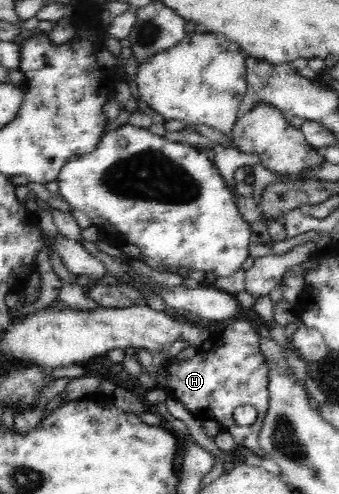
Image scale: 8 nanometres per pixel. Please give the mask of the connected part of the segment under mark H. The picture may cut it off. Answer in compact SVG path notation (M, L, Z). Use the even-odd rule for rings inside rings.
M234 320L232 324L228 324L221 331L207 335L206 342L202 341L200 352L195 354L192 360L178 360L174 364L168 364L164 368L162 378L164 375L168 376L170 394L178 402L182 402L198 420L221 422L224 431L232 435L237 446L244 446L250 452L254 452L260 457L266 457L268 454L260 448L259 433L269 407L268 367L265 366L264 355L260 355L260 343L256 344L256 332L258 329L256 325L252 326L252 322ZM238 406L253 406L257 410L256 420L250 426L240 426L234 421L234 410Z

